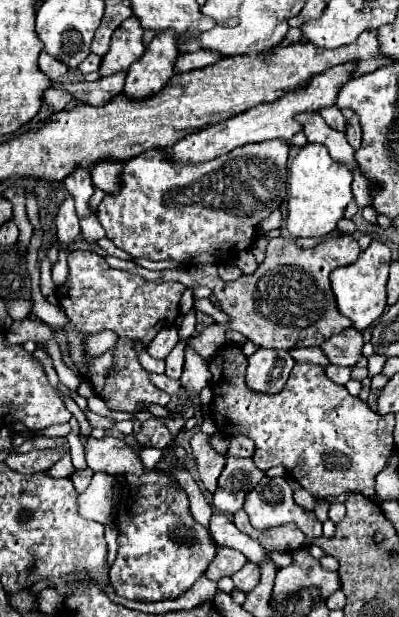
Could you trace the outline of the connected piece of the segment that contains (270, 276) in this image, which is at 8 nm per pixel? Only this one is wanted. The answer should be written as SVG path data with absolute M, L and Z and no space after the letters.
M341 235L335 239L327 239L311 249L301 249L289 239L273 239L267 245L265 261L257 267L255 273L243 275L237 281L223 281L217 275L217 267L207 265L195 265L189 271L147 271L139 267L133 261L121 261L117 257L105 257L105 261L115 267L129 273L135 273L147 281L159 283L159 281L179 281L185 287L199 287L207 285L219 299L223 311L231 317L231 325L222 327L212 324L203 329L197 337L189 337L185 343L185 349L193 349L205 359L211 359L219 347L226 343L226 331L235 329L243 333L247 339L251 339L259 347L319 347L325 339L331 335L343 331L345 327L351 327L351 321L347 321L335 303L335 295L331 291L329 273L335 267L351 265L359 259L359 243L351 235Z

